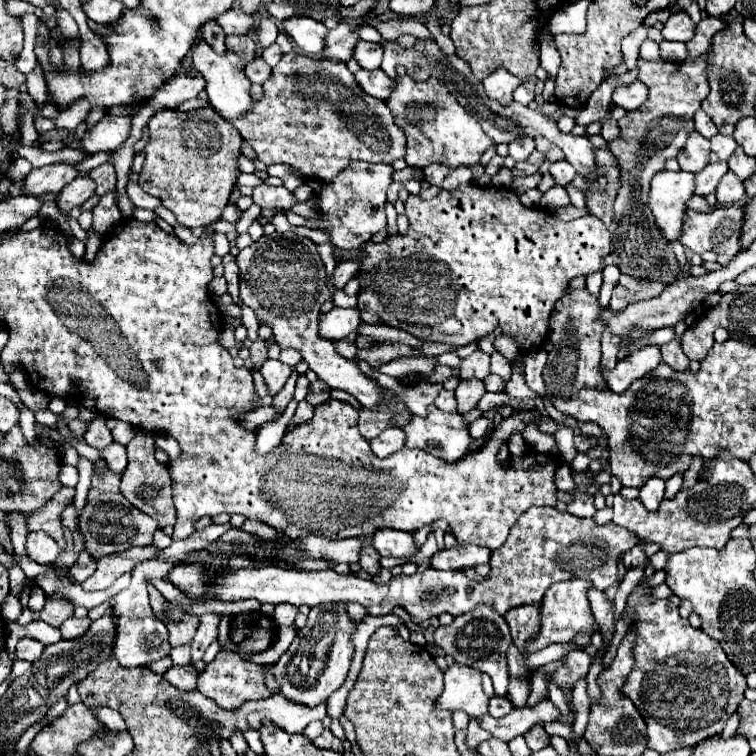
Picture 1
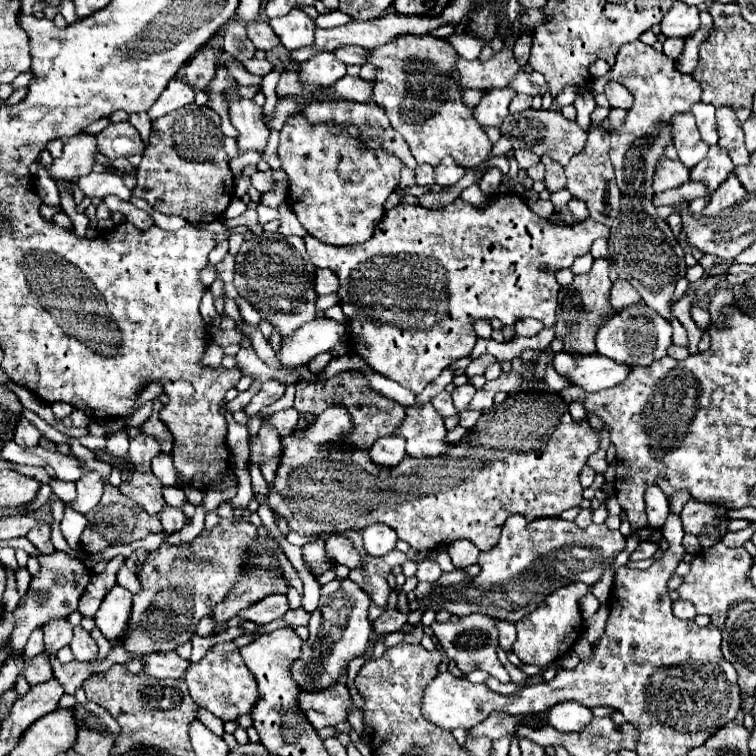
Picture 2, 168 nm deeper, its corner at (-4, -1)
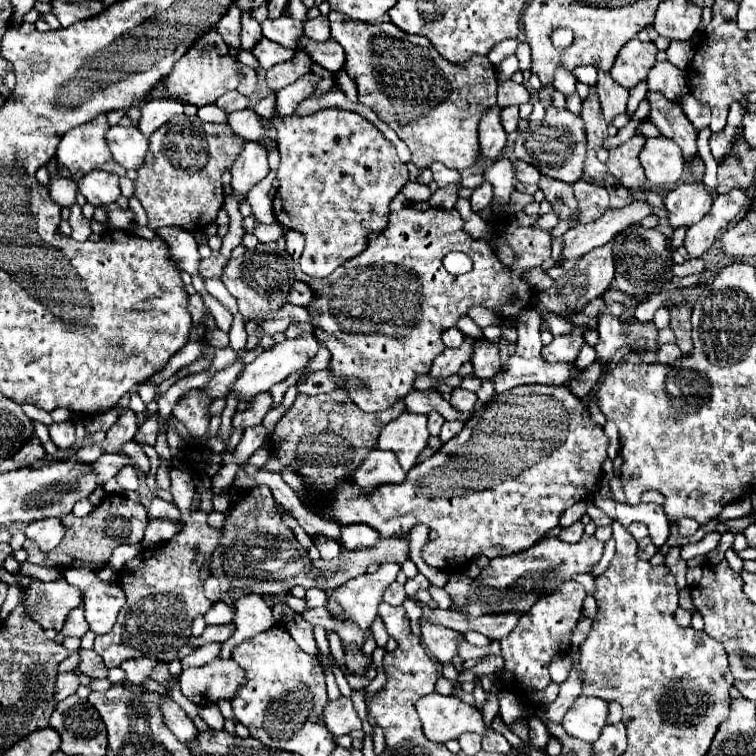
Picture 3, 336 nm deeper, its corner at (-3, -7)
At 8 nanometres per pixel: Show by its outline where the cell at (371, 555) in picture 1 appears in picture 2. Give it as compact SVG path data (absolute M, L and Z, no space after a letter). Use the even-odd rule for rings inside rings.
M328 536L324 540L324 546L326 546L326 554L332 556L332 560L336 560L336 564L344 564L348 568L360 566L360 554L354 550L350 540L346 540L342 536Z

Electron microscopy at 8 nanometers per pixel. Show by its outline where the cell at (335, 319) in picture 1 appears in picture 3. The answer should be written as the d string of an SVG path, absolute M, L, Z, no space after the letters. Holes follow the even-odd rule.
M307 332L307 334L299 334L297 338L283 340L283 342L275 344L275 346L271 346L269 350L263 350L251 364L245 366L245 370L241 372L241 376L239 376L237 382L233 384L233 392L239 394L239 398L241 398L243 402L247 402L247 400L253 398L255 394L269 390L273 384L283 382L289 374L301 372L301 370L309 364L309 360L315 358L315 354L317 354L319 348L321 348L321 344L319 344L317 336L315 336L313 332Z

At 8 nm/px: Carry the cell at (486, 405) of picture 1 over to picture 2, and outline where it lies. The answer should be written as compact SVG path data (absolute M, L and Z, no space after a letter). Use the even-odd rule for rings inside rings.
M464 410L464 412L460 412L458 414L458 418L460 418L460 426L462 428L466 428L466 430L470 430L474 424L476 424L476 420L482 416L482 412L474 412L474 410Z

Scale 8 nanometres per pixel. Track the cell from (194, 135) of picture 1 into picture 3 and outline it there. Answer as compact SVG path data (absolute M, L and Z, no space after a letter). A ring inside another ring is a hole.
M179 114L167 126L161 126L149 138L149 150L143 166L137 170L135 196L149 216L149 228L177 226L187 232L201 230L217 220L223 208L221 174L233 164L241 152L243 138L233 134L229 126L201 122L201 126L187 124L187 116Z

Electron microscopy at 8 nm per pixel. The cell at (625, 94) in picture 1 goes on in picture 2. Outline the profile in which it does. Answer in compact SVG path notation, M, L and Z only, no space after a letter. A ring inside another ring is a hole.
M608 82L604 88L604 94L610 102L610 108L624 108L624 110L632 108L632 94L622 84Z

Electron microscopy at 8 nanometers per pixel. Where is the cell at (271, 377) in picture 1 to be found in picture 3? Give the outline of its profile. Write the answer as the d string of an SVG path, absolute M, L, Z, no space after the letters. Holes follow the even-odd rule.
M269 392L257 394L255 398L249 400L249 406L243 412L237 412L233 416L233 426L241 426L241 428L249 428L249 426L257 426L261 424L263 416L271 410L273 406L273 398Z

